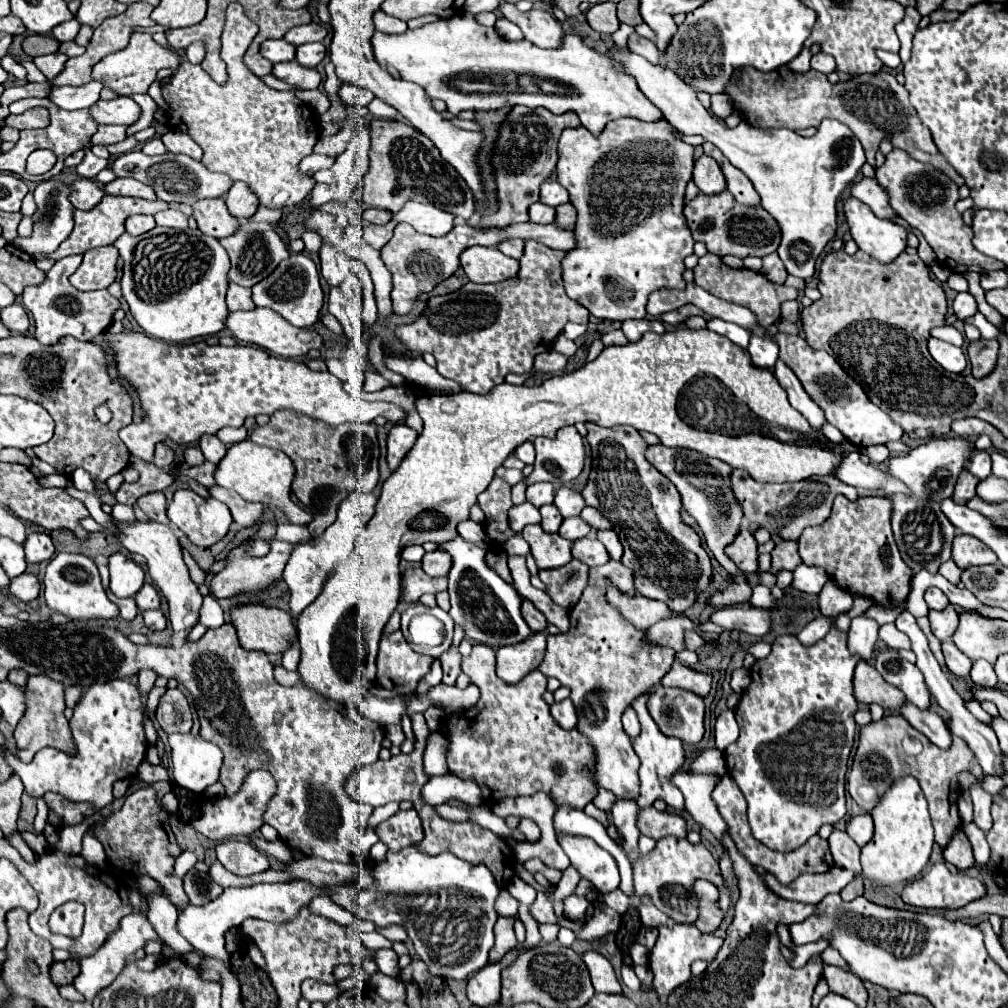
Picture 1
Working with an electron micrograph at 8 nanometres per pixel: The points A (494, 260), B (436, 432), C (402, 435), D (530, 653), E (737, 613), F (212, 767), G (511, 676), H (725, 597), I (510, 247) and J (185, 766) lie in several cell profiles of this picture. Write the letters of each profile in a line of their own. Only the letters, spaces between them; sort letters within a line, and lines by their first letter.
A
B
C
D G
E
F J
H
I

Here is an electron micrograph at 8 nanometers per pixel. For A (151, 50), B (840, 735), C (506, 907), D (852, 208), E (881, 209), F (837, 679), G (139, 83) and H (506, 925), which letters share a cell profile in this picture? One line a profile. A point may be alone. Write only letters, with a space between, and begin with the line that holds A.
A G
B F
C
D
E
H

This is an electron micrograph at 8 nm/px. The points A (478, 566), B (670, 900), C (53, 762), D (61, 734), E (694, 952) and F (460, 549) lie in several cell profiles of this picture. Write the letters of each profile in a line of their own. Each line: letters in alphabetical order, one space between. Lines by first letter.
A F
B
C
D
E

